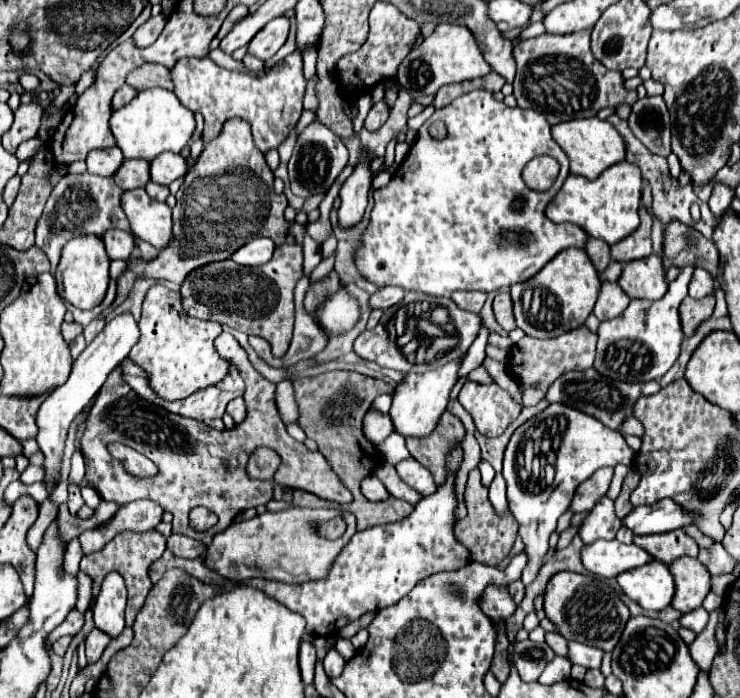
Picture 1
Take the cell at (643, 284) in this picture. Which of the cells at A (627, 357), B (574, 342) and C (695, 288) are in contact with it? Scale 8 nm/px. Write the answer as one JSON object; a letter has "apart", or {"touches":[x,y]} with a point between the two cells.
{"A":{"touches":[655,299]},"B":"apart","C":"apart"}

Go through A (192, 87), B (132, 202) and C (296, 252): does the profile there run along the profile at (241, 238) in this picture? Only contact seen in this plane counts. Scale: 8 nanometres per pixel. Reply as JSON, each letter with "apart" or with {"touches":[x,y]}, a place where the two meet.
{"A":{"touches":[250,133]},"B":{"touches":[171,231]},"C":{"touches":[202,266]}}

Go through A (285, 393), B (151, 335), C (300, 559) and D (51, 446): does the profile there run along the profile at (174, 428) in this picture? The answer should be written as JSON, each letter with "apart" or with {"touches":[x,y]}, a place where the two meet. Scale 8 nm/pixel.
{"A":{"touches":[277,407]},"B":{"touches":[218,352]},"C":{"touches":[218,533]},"D":{"touches":[95,395]}}

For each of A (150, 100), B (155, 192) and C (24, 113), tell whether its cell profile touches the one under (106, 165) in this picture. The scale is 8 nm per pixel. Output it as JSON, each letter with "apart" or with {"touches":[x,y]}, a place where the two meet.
{"A":{"touches":[120,150]},"B":"apart","C":"apart"}

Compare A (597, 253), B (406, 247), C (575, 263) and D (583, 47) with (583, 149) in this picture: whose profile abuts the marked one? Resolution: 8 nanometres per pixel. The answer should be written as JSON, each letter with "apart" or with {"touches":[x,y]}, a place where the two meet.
{"A":"apart","B":{"touches":[561,148]},"C":"apart","D":{"touches":[573,119]}}

